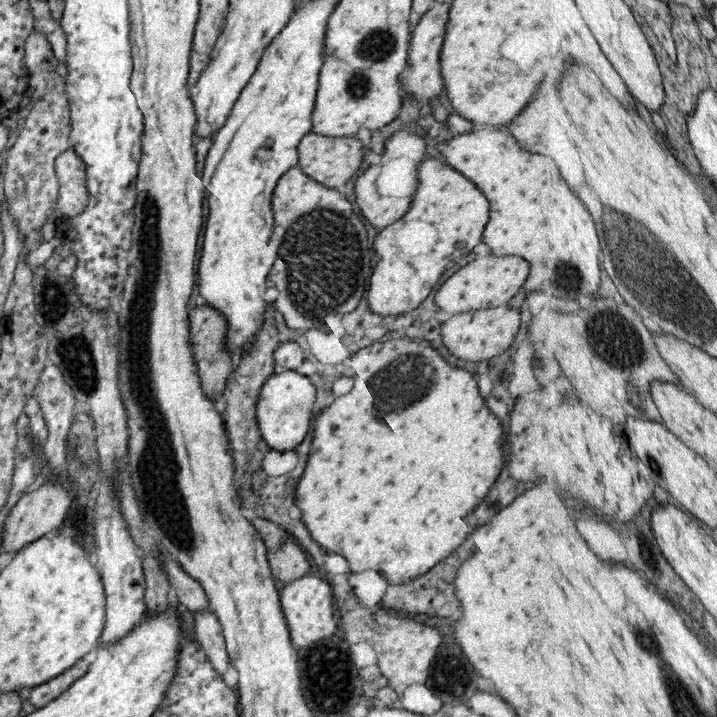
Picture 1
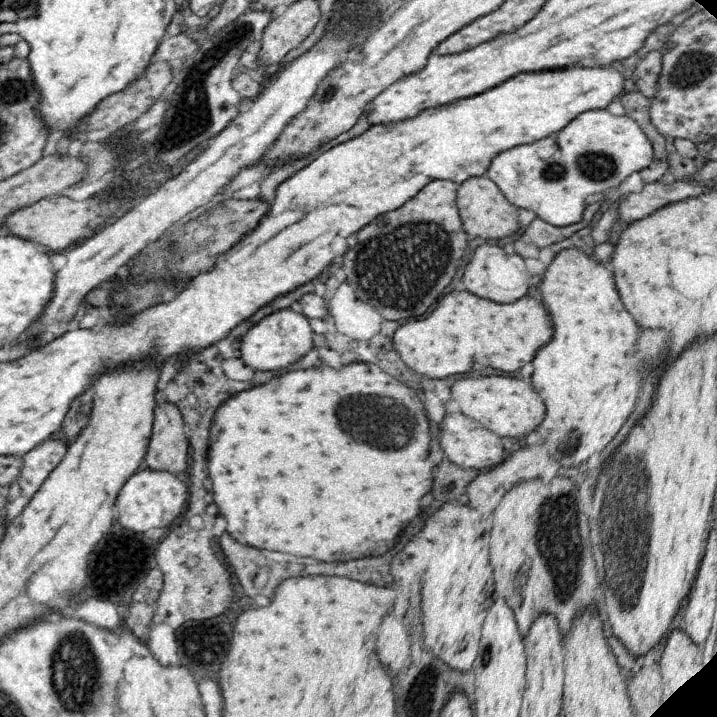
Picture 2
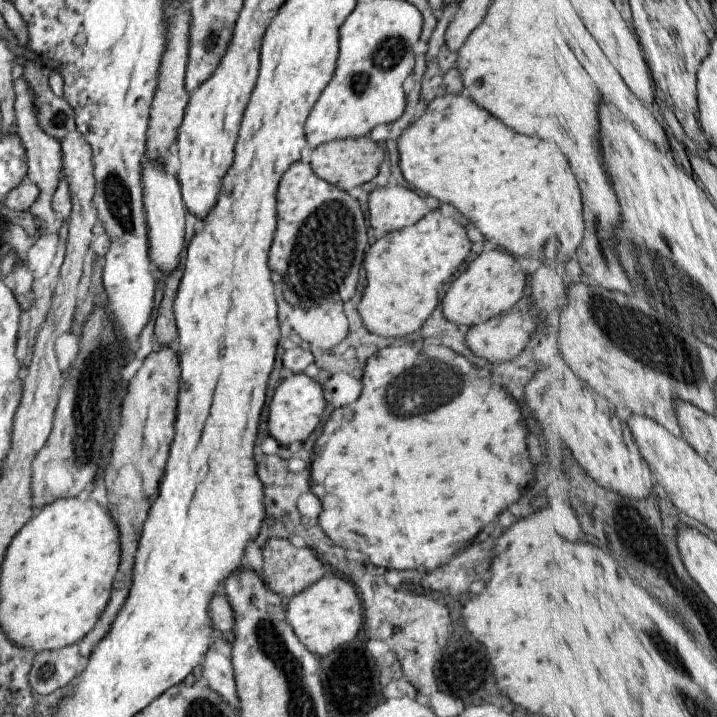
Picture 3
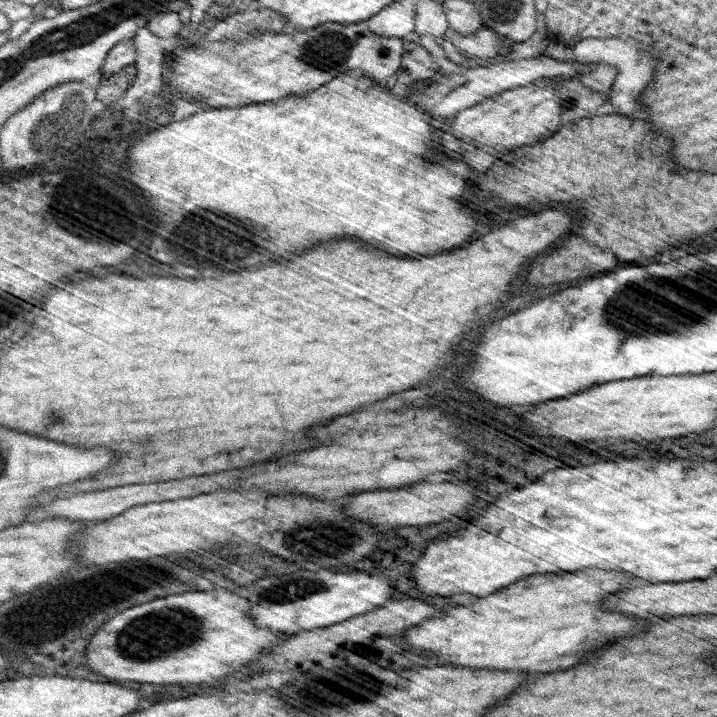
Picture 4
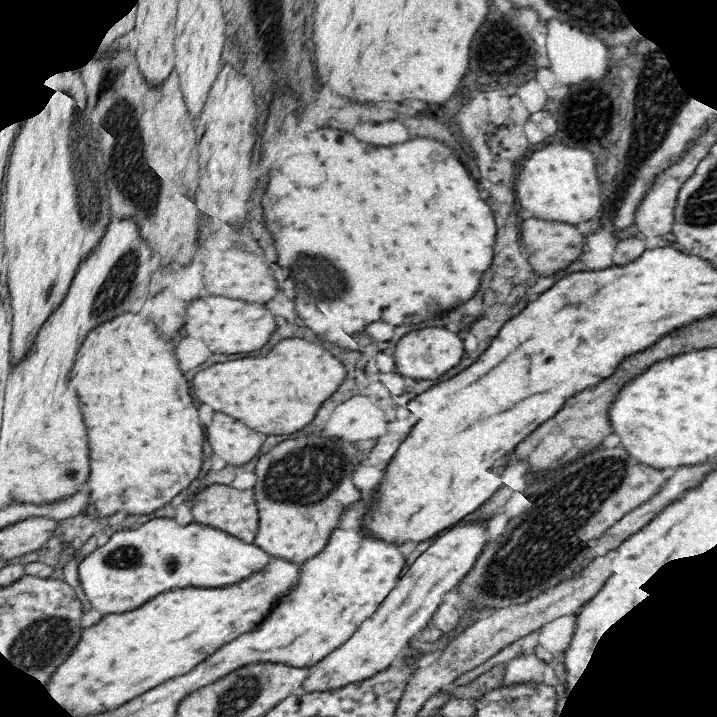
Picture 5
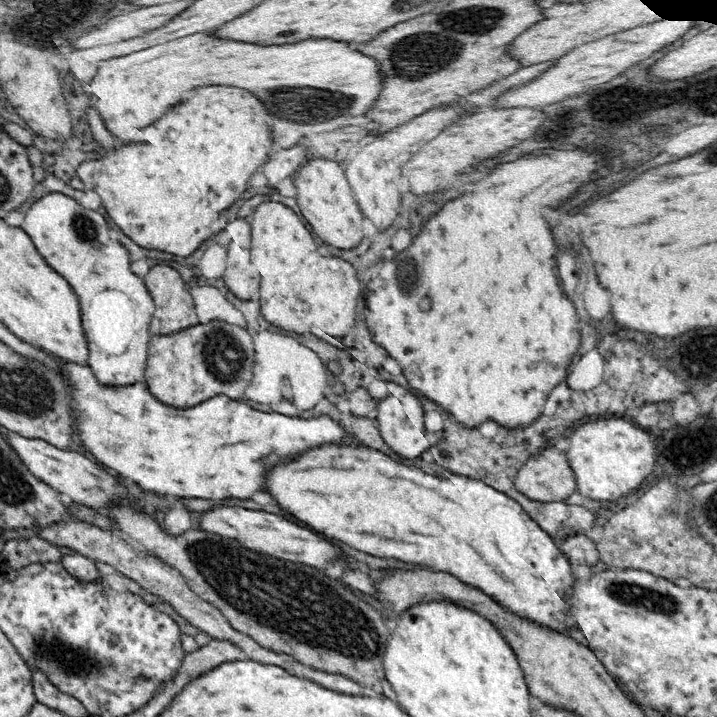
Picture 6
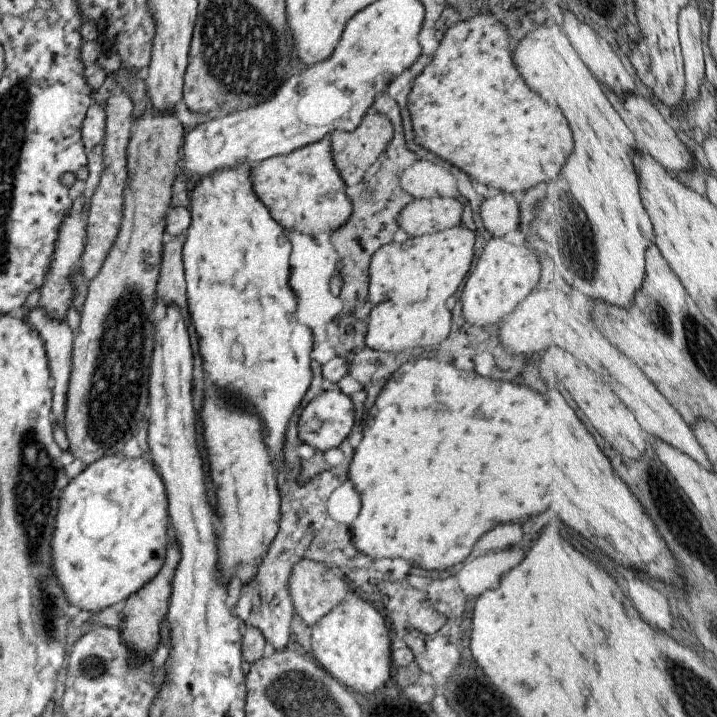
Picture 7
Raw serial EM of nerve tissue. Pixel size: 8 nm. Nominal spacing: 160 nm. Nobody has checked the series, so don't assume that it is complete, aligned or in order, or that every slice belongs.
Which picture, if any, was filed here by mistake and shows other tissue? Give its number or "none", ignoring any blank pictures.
4

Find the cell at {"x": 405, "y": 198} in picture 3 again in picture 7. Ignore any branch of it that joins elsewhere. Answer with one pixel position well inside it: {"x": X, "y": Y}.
{"x": 423, "y": 217}

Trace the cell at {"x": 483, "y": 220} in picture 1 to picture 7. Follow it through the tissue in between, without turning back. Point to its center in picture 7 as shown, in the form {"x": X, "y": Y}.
{"x": 408, "y": 282}

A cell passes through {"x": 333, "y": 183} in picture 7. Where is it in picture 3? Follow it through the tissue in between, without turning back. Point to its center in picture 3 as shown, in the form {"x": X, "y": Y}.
{"x": 320, "y": 240}

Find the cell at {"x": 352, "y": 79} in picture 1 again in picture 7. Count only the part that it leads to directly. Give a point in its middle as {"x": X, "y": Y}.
{"x": 378, "y": 44}

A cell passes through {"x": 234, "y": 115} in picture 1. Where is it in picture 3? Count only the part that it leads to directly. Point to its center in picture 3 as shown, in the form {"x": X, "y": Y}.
{"x": 210, "y": 503}

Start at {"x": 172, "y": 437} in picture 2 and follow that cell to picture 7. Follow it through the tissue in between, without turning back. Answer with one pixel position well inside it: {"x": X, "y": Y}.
{"x": 314, "y": 590}

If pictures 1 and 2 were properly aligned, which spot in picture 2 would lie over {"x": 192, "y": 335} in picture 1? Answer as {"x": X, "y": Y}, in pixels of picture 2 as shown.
{"x": 261, "y": 214}

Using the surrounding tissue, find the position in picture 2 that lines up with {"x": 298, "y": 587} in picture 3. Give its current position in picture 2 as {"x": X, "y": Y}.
{"x": 152, "y": 474}

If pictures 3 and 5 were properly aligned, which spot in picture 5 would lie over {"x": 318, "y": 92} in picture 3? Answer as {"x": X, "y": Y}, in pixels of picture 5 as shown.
{"x": 208, "y": 583}

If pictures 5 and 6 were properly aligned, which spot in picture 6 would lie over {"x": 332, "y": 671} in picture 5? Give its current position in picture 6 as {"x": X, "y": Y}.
{"x": 75, "y": 470}

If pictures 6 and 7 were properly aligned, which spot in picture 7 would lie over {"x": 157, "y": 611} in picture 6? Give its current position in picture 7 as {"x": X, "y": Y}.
{"x": 60, "y": 240}

